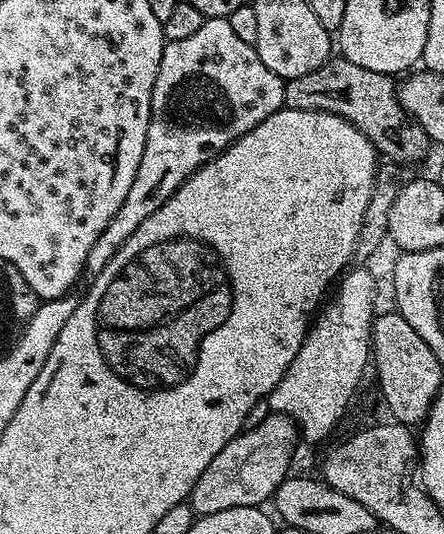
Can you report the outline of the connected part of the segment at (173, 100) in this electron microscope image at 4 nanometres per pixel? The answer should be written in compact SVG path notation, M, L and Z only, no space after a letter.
M215 16L203 19L200 30L189 38L180 38L167 43L162 50L160 70L156 74L156 86L152 86L152 106L150 107L150 121L148 122L148 138L144 142L144 154L140 158L140 166L136 170L136 178L132 182L132 190L128 190L128 198L124 198L124 206L114 215L114 220L104 226L104 234L96 238L96 246L88 252L85 271L97 274L104 270L104 266L132 238L136 226L144 222L144 218L152 218L191 172L202 168L210 160L231 144L236 143L241 136L248 134L264 118L276 114L286 103L286 85L284 81L264 62L260 62L258 49L255 45L243 42L232 30L229 19L221 20Z

